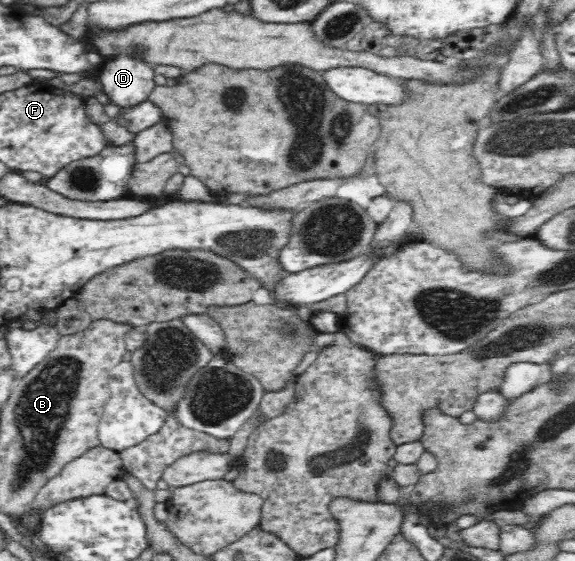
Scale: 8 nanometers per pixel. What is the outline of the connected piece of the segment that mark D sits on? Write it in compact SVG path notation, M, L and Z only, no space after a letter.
M136 44L134 52L104 59L100 84L111 102L120 108L146 101L155 87L154 64L144 59L147 48Z

